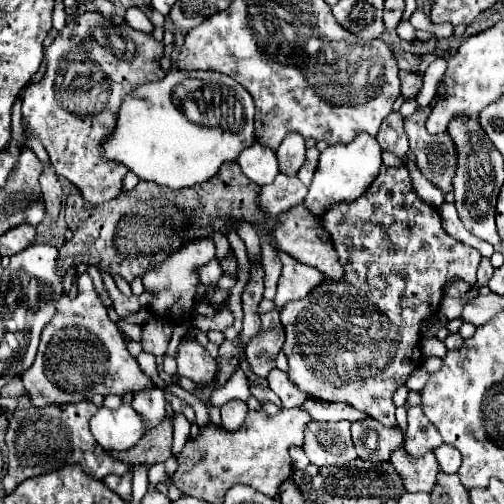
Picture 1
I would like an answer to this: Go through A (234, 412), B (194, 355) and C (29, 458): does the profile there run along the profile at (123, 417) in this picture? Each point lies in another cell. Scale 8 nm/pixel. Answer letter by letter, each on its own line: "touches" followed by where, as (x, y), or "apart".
A: apart
B: apart
C: touches (93, 435)

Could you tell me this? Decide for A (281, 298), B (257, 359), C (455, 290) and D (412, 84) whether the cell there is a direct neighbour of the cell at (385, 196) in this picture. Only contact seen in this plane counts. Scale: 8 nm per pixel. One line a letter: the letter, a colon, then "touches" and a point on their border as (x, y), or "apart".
A: touches (305, 295)
B: touches (283, 328)
C: touches (456, 278)
D: apart

